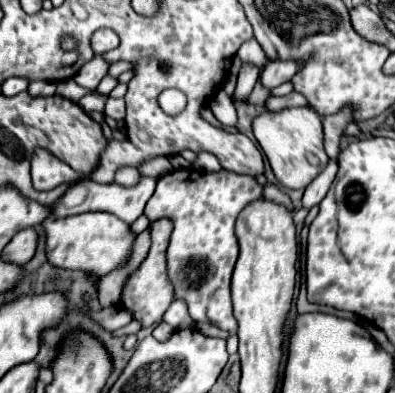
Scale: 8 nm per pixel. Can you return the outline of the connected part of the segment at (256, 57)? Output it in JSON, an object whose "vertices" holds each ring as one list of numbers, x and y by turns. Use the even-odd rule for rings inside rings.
{"vertices":[[255,38,243,42,241,48,237,50,237,56,241,58,241,62,253,62,253,64,257,64,257,68,261,68,261,66,267,64,265,52,261,50,261,46,259,46,259,42]]}

